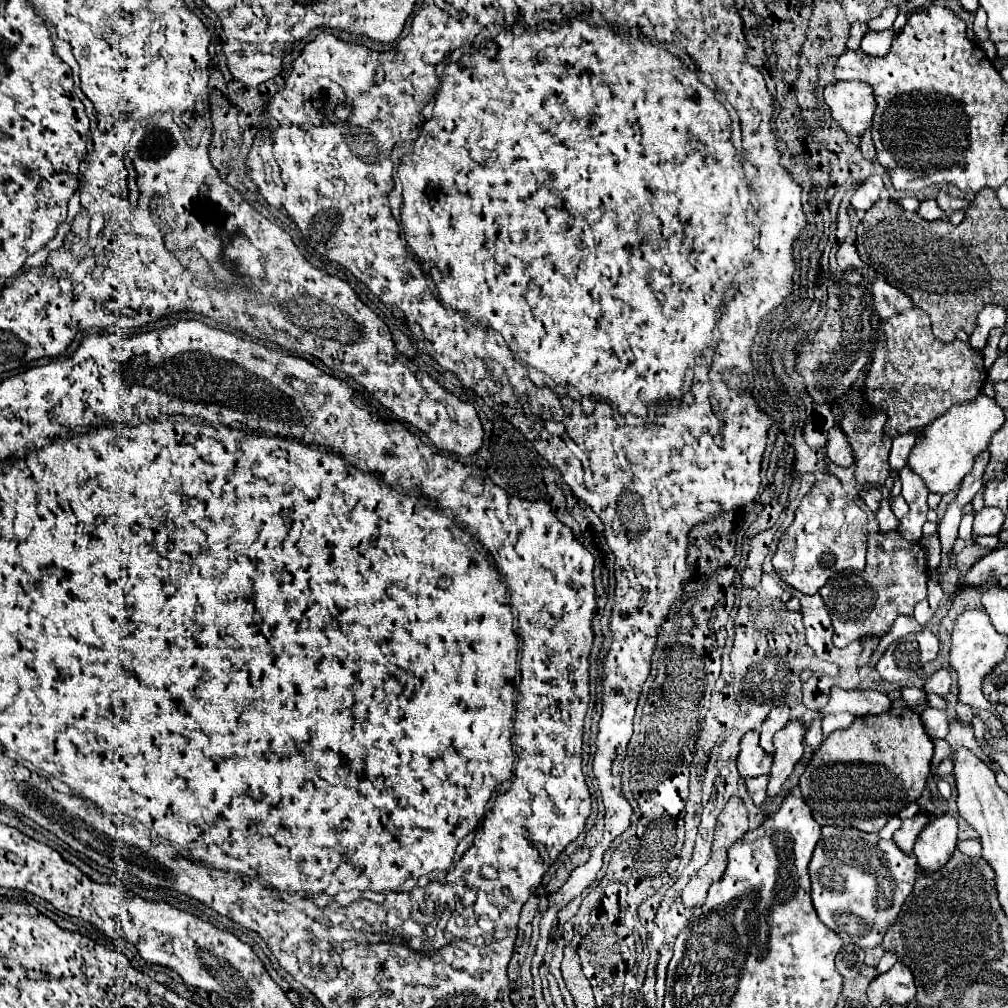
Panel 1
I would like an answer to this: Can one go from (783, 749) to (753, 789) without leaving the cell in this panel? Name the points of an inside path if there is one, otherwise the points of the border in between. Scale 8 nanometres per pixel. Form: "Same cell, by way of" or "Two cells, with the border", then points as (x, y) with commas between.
Two cells, with the border (769, 776), (769, 783), (767, 788), (769, 797)

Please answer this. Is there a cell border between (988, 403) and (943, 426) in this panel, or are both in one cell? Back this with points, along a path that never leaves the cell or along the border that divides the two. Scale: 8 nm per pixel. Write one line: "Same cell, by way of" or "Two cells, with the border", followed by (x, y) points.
Same cell, by way of (945, 431)

